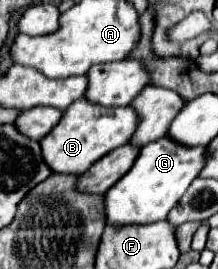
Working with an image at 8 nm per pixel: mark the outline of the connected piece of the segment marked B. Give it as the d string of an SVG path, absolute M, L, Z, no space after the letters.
M81 98L63 112L59 126L55 126L55 130L51 130L51 134L47 134L47 138L41 140L45 162L51 166L53 172L83 174L107 152L125 146L135 134L137 126L139 114L135 112L133 106L105 108L101 104L89 102L87 98Z

